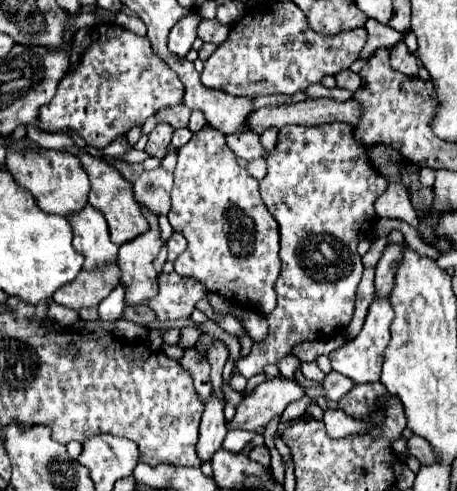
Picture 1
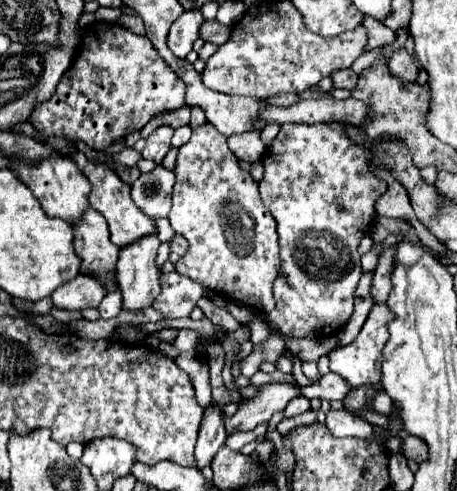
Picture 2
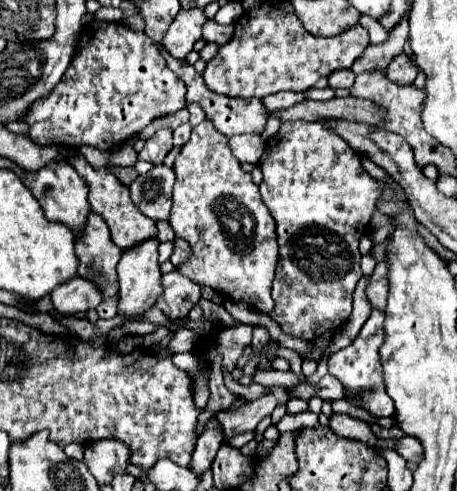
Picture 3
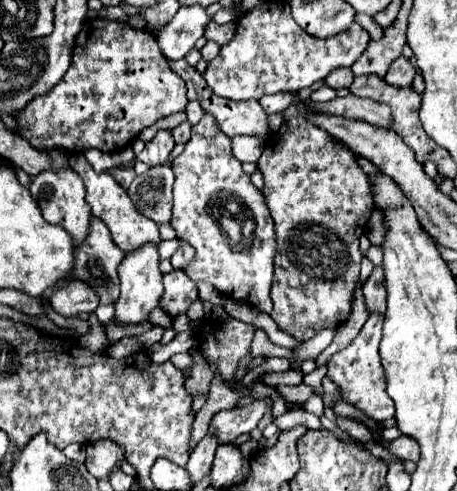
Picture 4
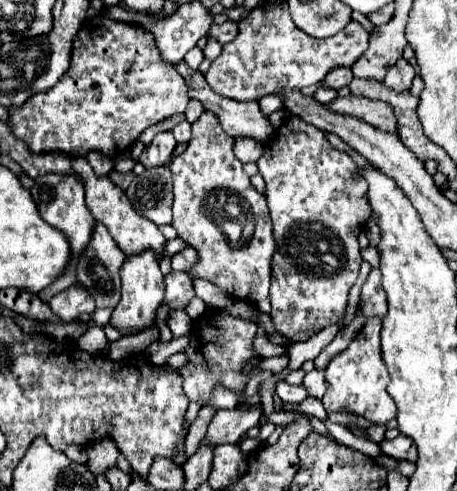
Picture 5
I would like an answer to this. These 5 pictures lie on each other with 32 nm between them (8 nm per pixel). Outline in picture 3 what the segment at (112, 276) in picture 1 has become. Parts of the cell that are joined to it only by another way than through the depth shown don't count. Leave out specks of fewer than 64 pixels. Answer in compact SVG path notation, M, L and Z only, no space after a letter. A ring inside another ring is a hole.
M82 276L68 280L68 284L60 284L60 288L54 290L54 296L50 294L50 298L54 300L54 308L62 314L86 312L98 308L102 302L100 292L96 292L96 288L92 288L92 284L88 284L88 280Z

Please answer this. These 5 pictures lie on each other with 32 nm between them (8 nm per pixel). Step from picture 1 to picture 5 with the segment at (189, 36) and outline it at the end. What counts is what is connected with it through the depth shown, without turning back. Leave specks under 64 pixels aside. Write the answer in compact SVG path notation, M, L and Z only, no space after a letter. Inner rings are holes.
M192 2L192 4L184 4L184 6L180 6L180 8L178 8L172 16L168 16L168 18L164 18L164 20L150 20L148 16L138 14L138 12L130 14L130 12L126 12L122 6L104 8L102 12L104 12L106 16L112 16L114 20L140 22L140 24L142 24L142 28L146 28L148 32L152 32L152 34L154 34L154 40L156 40L156 46L160 48L162 58L164 58L166 62L170 62L170 64L180 62L180 60L186 56L186 52L188 52L188 50L192 50L192 48L196 46L196 42L198 42L202 36L206 36L206 34L208 34L210 24L212 24L212 16L210 16L210 12L208 12L202 4L198 4L198 2Z

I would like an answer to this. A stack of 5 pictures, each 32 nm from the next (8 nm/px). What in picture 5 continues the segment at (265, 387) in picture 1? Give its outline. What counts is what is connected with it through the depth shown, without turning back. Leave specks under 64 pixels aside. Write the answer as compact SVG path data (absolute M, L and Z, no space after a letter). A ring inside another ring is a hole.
M254 404L252 408L234 408L234 410L218 410L208 426L208 434L202 442L210 442L212 446L218 444L234 444L246 434L250 428L258 426L262 416L262 404Z

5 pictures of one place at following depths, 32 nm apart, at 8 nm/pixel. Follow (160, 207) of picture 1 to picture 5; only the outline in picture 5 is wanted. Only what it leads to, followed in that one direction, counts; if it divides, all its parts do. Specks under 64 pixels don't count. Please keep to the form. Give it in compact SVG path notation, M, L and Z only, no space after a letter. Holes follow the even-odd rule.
M156 166L136 176L126 190L134 210L154 224L172 222L172 172L168 166Z

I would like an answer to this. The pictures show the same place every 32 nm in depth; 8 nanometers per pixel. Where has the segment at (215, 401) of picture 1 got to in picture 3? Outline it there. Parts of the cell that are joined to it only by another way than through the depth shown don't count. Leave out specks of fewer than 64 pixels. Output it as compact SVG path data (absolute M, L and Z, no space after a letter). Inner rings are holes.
M216 412L208 418L198 442L196 442L196 450L192 454L192 464L190 468L196 474L202 474L204 470L210 468L218 448L224 444L224 434L220 432L220 422L216 420Z

